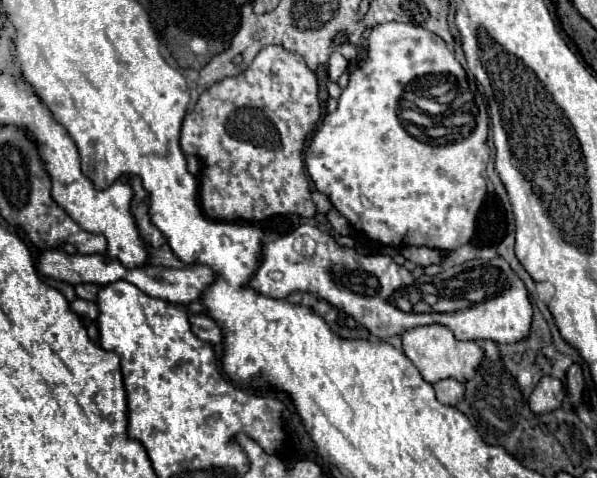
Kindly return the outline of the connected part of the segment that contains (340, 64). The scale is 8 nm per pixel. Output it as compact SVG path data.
M333 52L333 54L329 56L329 64L327 64L329 80L337 82L337 80L339 80L339 76L345 72L345 68L347 68L347 60L345 60L339 52Z

